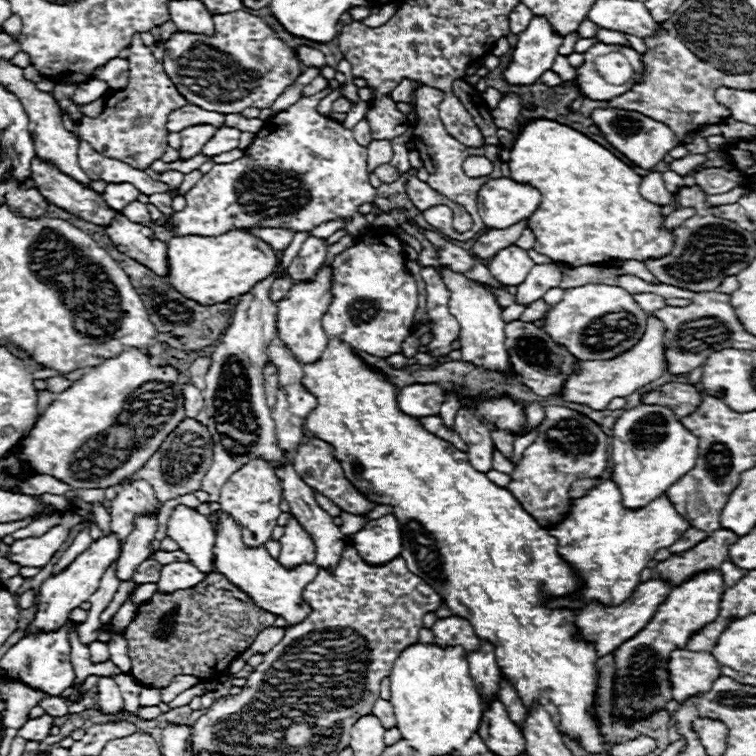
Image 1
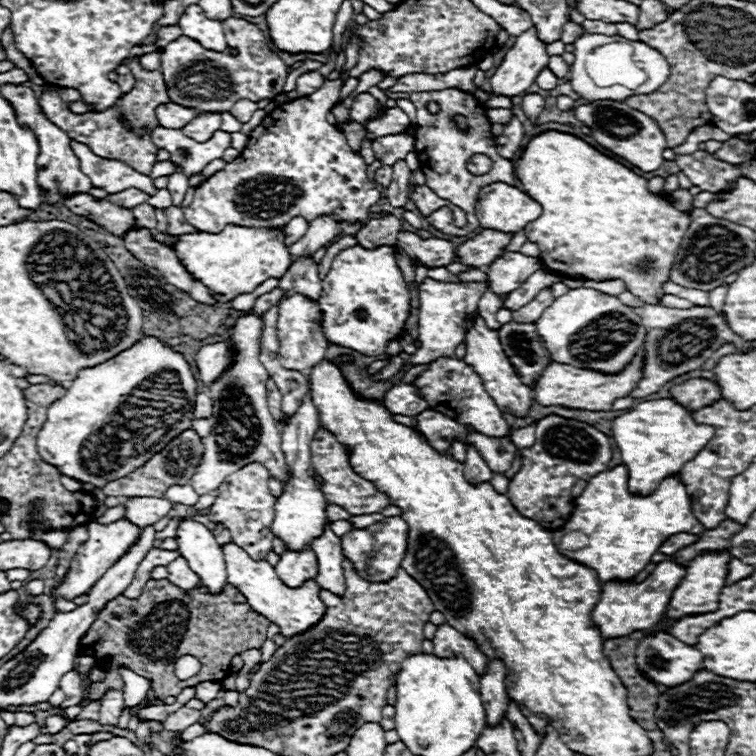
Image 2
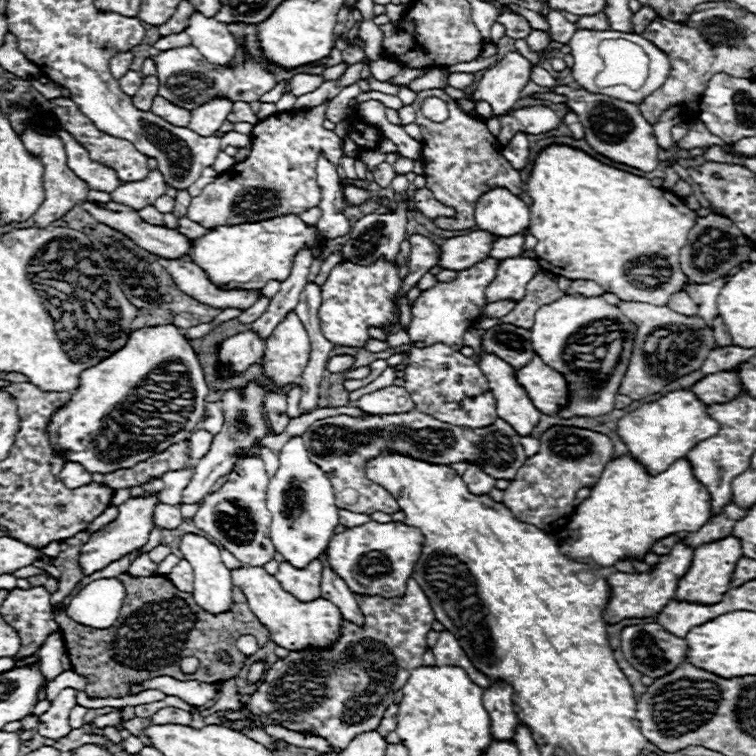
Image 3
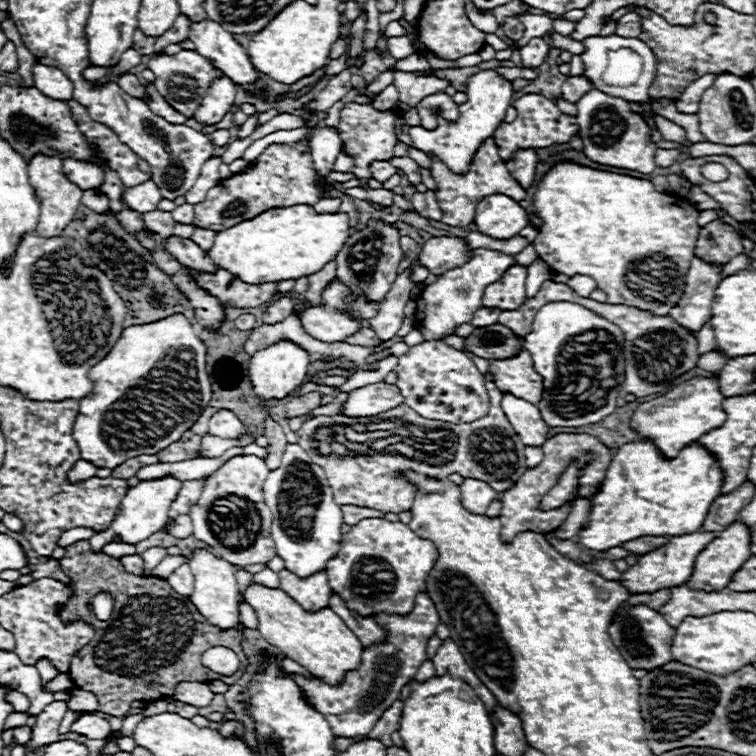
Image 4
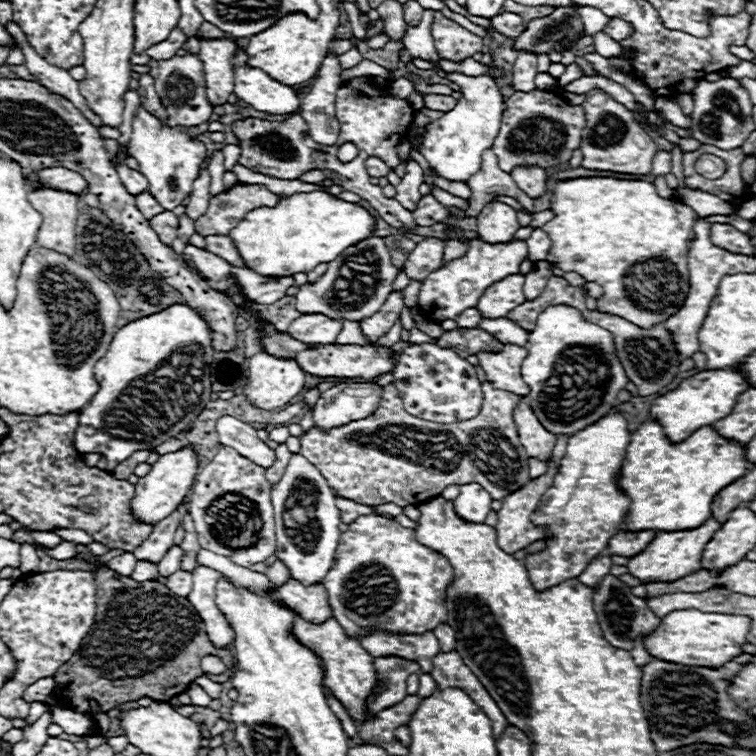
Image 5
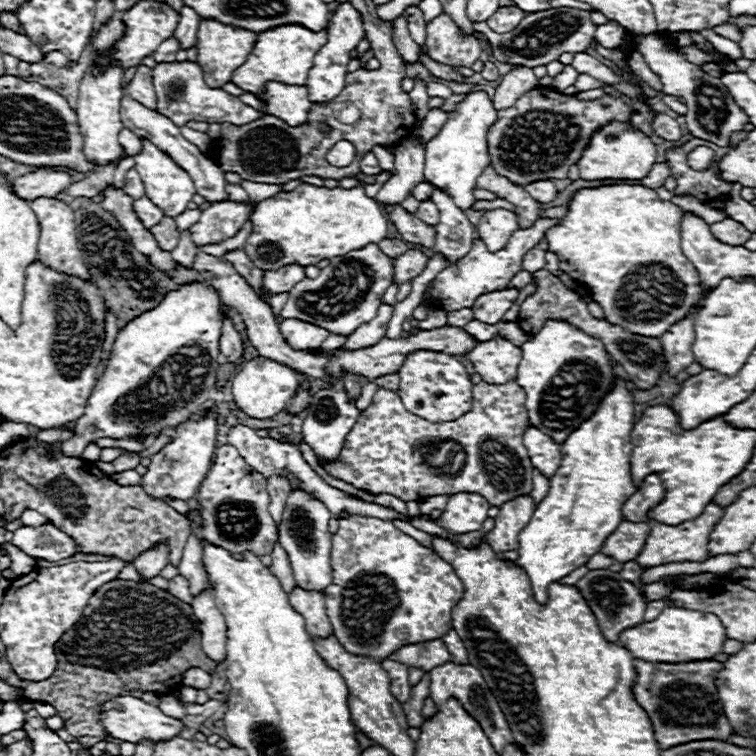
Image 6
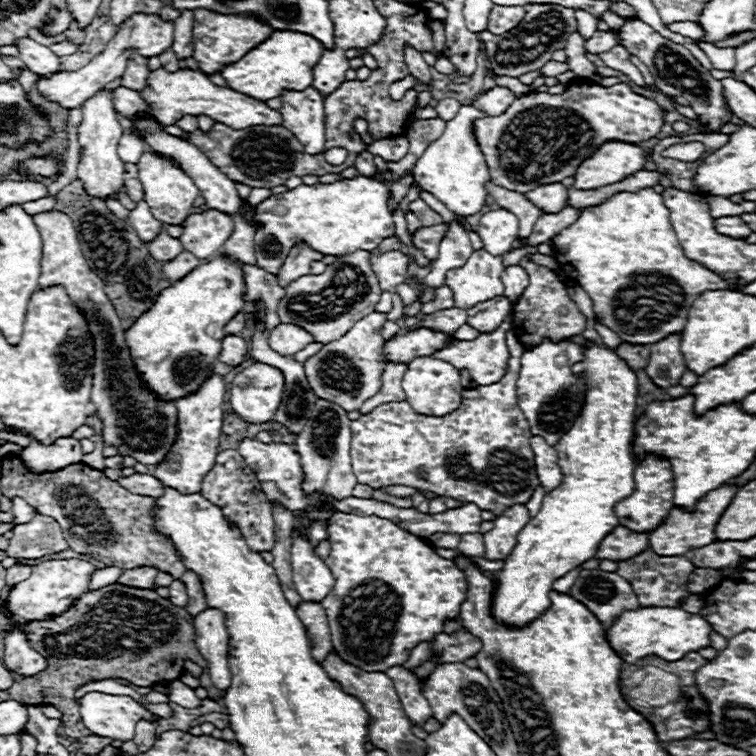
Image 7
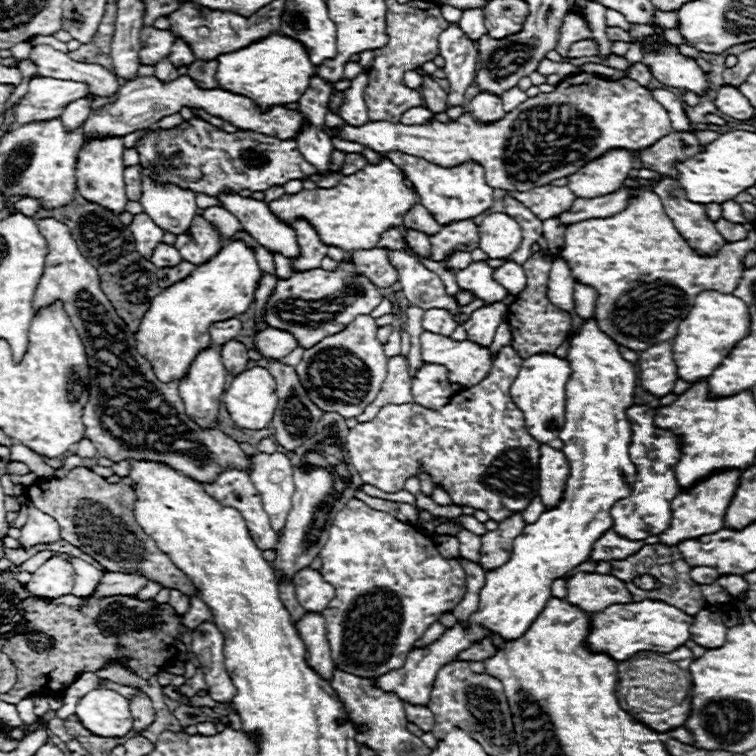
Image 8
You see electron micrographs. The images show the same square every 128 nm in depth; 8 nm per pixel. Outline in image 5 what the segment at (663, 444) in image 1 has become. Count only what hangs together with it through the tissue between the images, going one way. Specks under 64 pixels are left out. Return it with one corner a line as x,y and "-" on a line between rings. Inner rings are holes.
704,370
694,374
692,378
686,378
684,382
680,382
680,386
672,392
666,392
664,396
656,398
652,402
652,410
650,410
650,418
660,420
660,424
664,426
664,432
668,434
668,438
672,442
682,442
686,440
692,432
696,432
702,426
712,426
716,420
726,418
738,396
742,392
746,392
750,388
750,384
744,380
744,376
736,370

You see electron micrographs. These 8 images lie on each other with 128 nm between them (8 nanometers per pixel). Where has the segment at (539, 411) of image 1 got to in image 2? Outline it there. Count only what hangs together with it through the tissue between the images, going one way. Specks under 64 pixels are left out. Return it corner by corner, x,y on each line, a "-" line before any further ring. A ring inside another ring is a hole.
528,426
528,428
518,428
518,430
512,430
512,440
518,448
530,448
534,442
536,442
536,436
534,436
534,426

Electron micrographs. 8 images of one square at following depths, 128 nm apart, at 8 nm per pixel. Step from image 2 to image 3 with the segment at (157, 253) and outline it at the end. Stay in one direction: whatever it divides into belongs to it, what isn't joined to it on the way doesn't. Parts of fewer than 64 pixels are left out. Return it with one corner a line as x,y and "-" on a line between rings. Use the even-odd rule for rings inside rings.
160,258
160,262
170,272
174,282
178,282
180,290
186,290
186,294
198,298
202,304
208,304
212,308
246,310
262,296
260,290
226,290
222,286
216,286
214,282
210,282
206,272
190,260

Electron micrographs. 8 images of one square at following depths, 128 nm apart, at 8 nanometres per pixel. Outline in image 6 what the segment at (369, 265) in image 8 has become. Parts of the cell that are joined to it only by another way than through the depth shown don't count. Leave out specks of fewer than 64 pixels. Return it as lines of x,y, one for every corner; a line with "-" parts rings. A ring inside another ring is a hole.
406,250
402,256
392,260
392,266
394,266
392,284
404,284
416,278
426,268
426,262
428,258
420,250

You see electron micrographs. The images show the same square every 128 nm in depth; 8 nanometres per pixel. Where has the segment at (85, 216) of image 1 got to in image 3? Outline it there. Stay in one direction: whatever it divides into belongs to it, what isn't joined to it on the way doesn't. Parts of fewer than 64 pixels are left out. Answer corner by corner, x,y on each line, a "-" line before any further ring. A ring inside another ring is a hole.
82,202
82,206
98,222
106,222
106,226
122,230
122,234
138,242
138,246
150,250
152,254
158,254
160,258
190,258
192,242
178,230
164,226
150,226
138,218
136,210
126,206
118,206
118,212
106,210
104,206
90,202

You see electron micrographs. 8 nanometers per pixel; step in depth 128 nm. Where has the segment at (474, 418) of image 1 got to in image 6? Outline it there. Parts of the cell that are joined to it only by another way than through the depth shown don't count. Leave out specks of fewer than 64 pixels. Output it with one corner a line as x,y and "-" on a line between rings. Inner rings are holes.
456,494
456,496
450,496
450,500
448,500
448,504
446,504
446,508
444,508
444,512
442,512
440,518
432,520
432,518
426,516
426,514
420,514
418,518
430,520
430,522
438,524
440,528
448,530
448,532
466,534
466,532
474,532
474,530
480,530
480,528
482,528
484,520
488,518
488,516
486,516
488,508
490,508
490,504
488,504
484,498
480,498
480,494

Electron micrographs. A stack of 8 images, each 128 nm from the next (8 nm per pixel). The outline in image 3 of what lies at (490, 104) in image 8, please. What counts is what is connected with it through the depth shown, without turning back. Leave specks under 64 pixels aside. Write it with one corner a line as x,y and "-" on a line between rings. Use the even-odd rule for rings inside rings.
534,30
534,32
526,38
526,42
528,42
530,50
534,50
534,52
540,52
540,50
544,50
544,48
550,46
548,34
546,34
546,32
540,32
540,30

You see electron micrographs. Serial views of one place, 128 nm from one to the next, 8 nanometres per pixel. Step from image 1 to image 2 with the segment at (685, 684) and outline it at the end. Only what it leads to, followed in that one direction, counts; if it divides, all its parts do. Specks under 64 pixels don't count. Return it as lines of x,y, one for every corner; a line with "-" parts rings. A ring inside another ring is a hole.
652,632
648,636
644,636
638,644
636,644
636,664
642,672
646,672
654,682
664,684
664,686
676,686
686,682
686,678
692,678
692,674
696,670
702,670
702,654
698,654
698,650
694,646
688,646
684,642
680,642
678,638
666,634
666,632

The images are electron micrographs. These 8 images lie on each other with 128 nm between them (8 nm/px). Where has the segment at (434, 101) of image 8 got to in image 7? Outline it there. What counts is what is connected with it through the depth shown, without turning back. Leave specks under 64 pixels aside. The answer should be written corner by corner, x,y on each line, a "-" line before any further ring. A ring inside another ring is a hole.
406,48
406,64
408,64
408,70
414,78
418,78
420,82
424,84
430,84
432,82
432,76
430,76
430,66
424,62
422,54
414,48

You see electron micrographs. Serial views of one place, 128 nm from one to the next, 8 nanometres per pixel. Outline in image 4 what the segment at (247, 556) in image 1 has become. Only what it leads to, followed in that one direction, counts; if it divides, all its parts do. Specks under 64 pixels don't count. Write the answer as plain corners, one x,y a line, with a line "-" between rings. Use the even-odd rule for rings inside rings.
250,584
244,592
244,598
254,608
260,622
258,632
266,638
266,642
280,648
286,656
308,668
312,676
324,680
330,686
338,686
344,682
348,670
360,668
362,644
354,636
354,632
342,622
342,618
330,608
306,612
292,598
288,598
286,592
258,584

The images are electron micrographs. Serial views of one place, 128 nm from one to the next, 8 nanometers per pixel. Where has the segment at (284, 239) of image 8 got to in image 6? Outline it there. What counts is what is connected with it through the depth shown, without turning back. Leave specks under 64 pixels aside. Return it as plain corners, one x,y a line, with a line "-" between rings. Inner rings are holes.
122,96
120,118
122,118
122,124
128,130
132,130
138,138
146,138
146,140
154,142
158,148
162,148
166,154
170,154
170,158
174,158
174,162
178,162
178,166
182,166
190,174
190,178
194,178
196,190
206,202
224,202
224,200
228,200
226,178
224,178
224,172
220,170
220,166
214,164
198,146
194,146
188,140
184,140
182,134
180,134
180,128
174,126
166,116
142,106
140,102
136,102
130,96

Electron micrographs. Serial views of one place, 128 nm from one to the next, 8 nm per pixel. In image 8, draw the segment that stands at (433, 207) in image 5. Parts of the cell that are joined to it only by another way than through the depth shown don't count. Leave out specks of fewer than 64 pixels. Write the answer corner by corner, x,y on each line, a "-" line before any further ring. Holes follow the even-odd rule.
422,204
414,206
414,210
408,210
408,214
404,218
404,226
412,228
412,230
420,230
426,236
436,234
442,228
442,226
438,226
438,222
434,222
434,218
428,214
428,210

